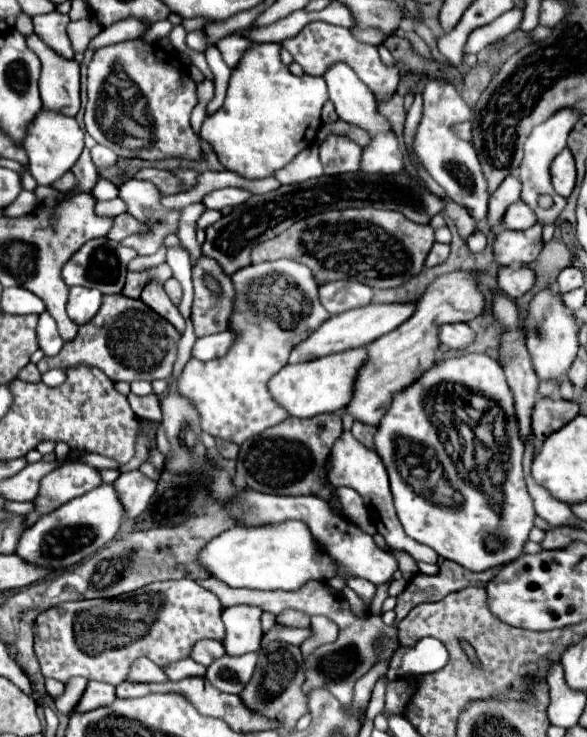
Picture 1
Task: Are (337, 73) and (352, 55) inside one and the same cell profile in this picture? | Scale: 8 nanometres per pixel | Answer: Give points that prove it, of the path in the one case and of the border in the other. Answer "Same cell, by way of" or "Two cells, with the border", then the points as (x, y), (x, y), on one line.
Two cells, with the border (323, 76), (332, 64), (345, 62), (354, 70), (358, 78), (372, 90), (378, 102)

